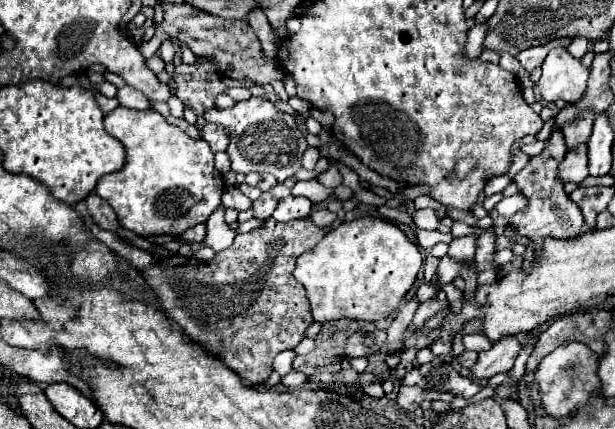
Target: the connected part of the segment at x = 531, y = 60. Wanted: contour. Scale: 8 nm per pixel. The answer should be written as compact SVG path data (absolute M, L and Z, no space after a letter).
M553 40L553 42L549 42L549 44L543 44L543 46L535 46L535 48L527 48L527 50L523 50L523 52L519 52L517 54L517 60L519 60L519 64L525 68L525 70L535 70L535 68L539 68L541 64L543 64L543 60L545 60L545 56L547 56L547 52L551 50L551 48L557 48L557 46L569 46L571 44L571 40Z

